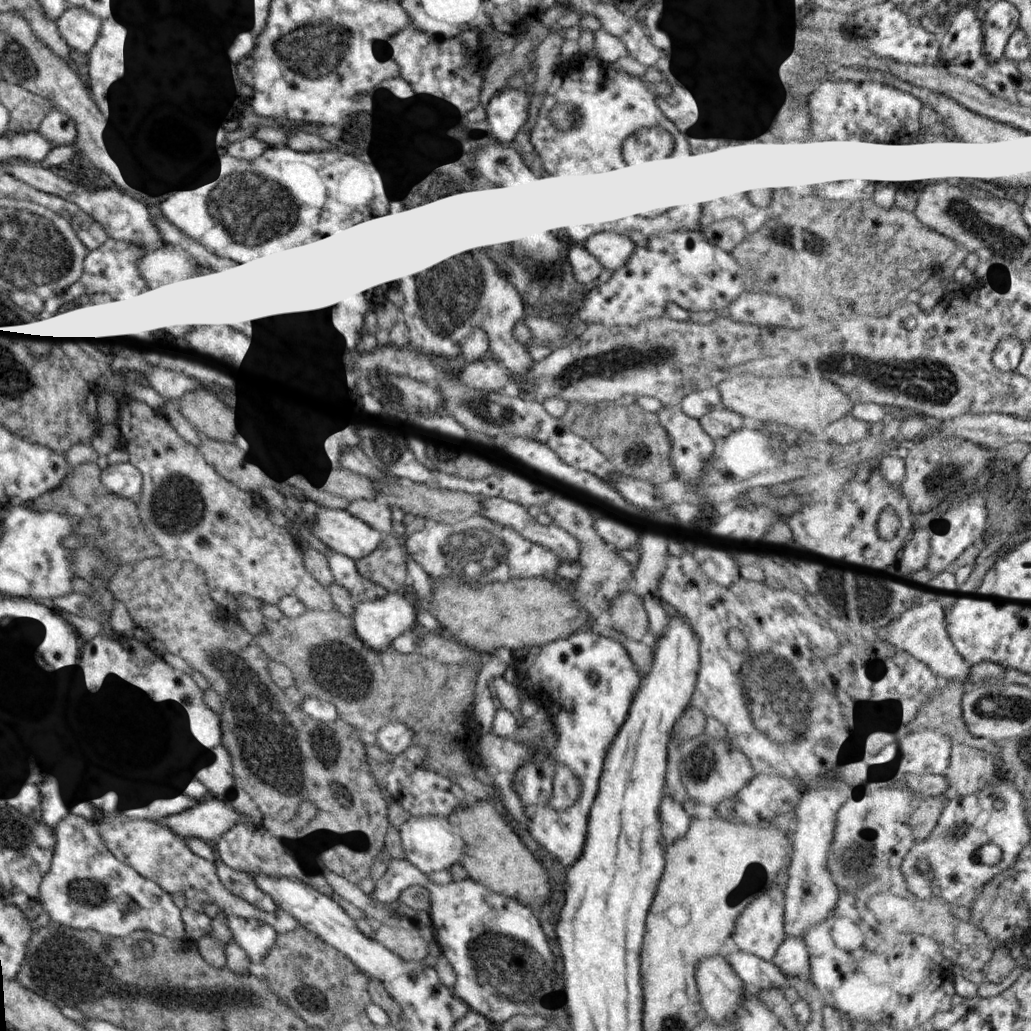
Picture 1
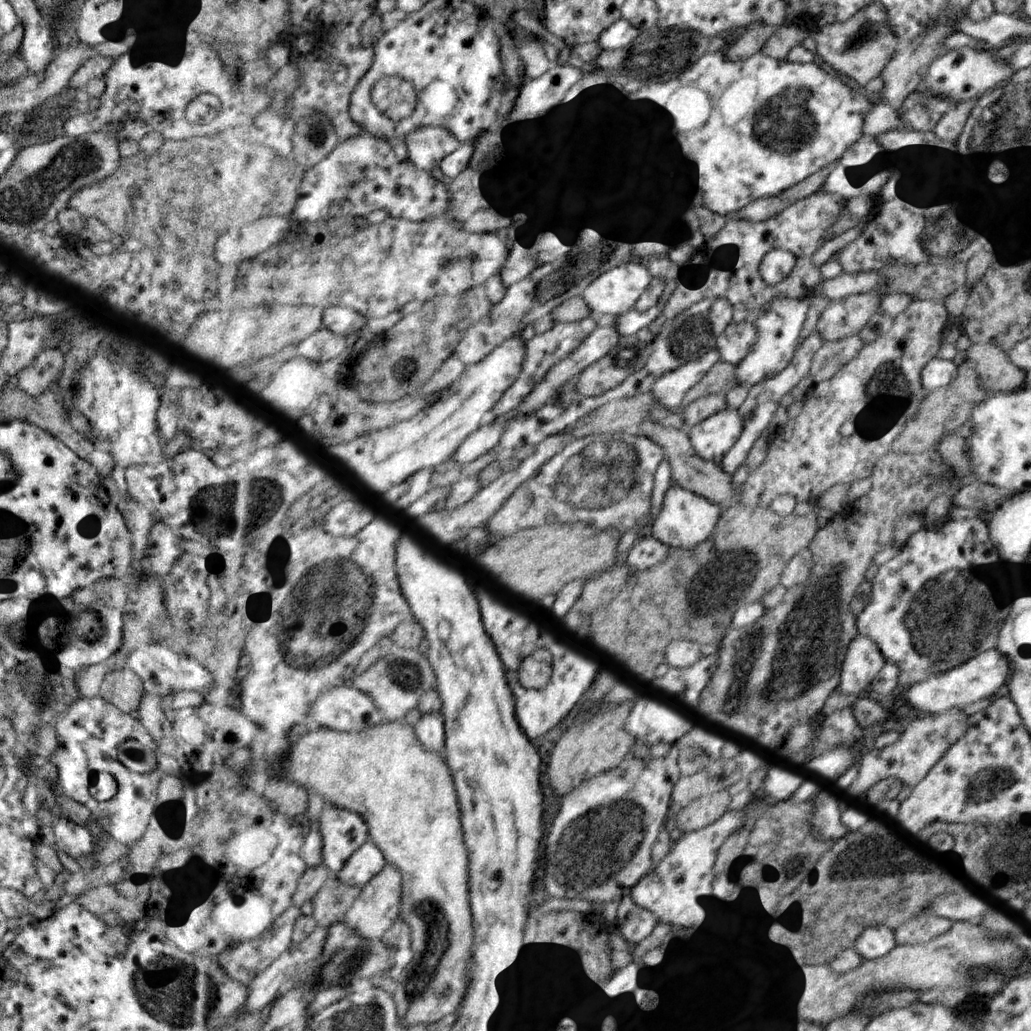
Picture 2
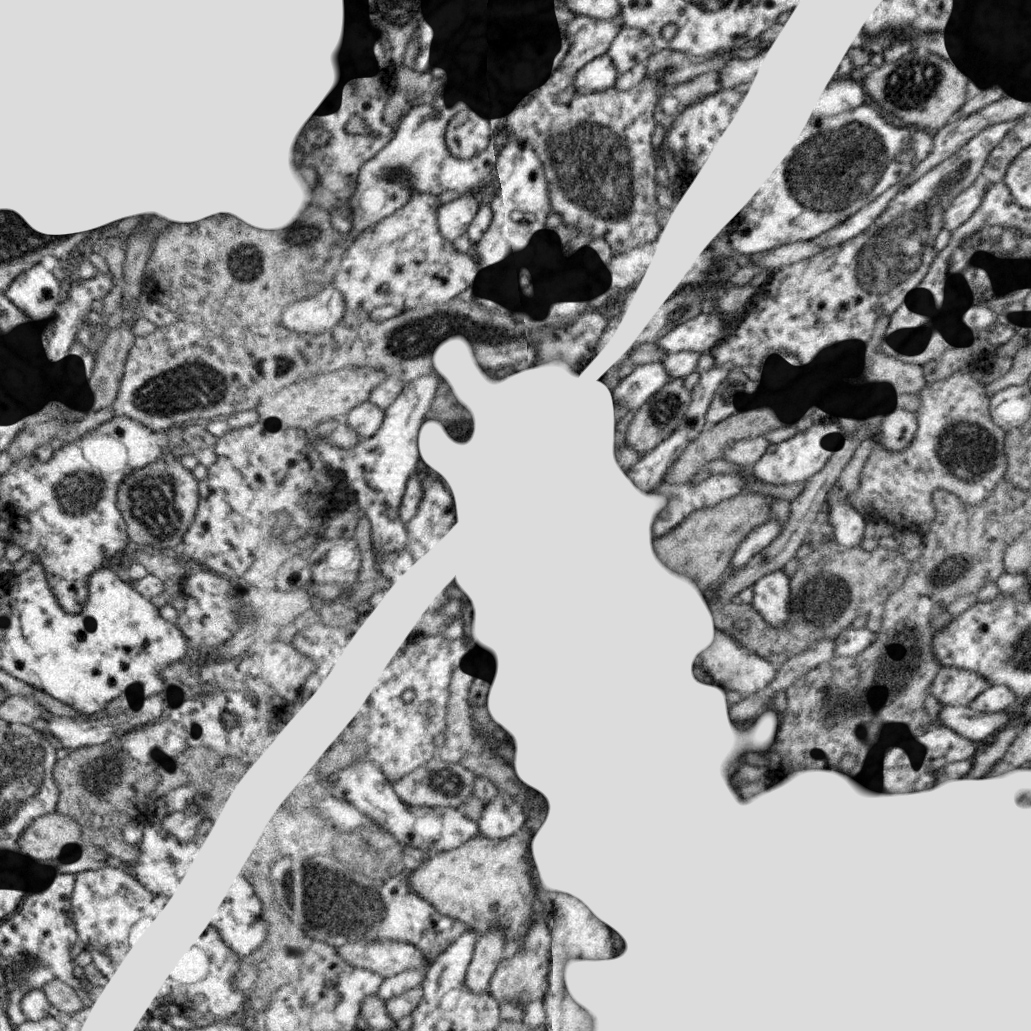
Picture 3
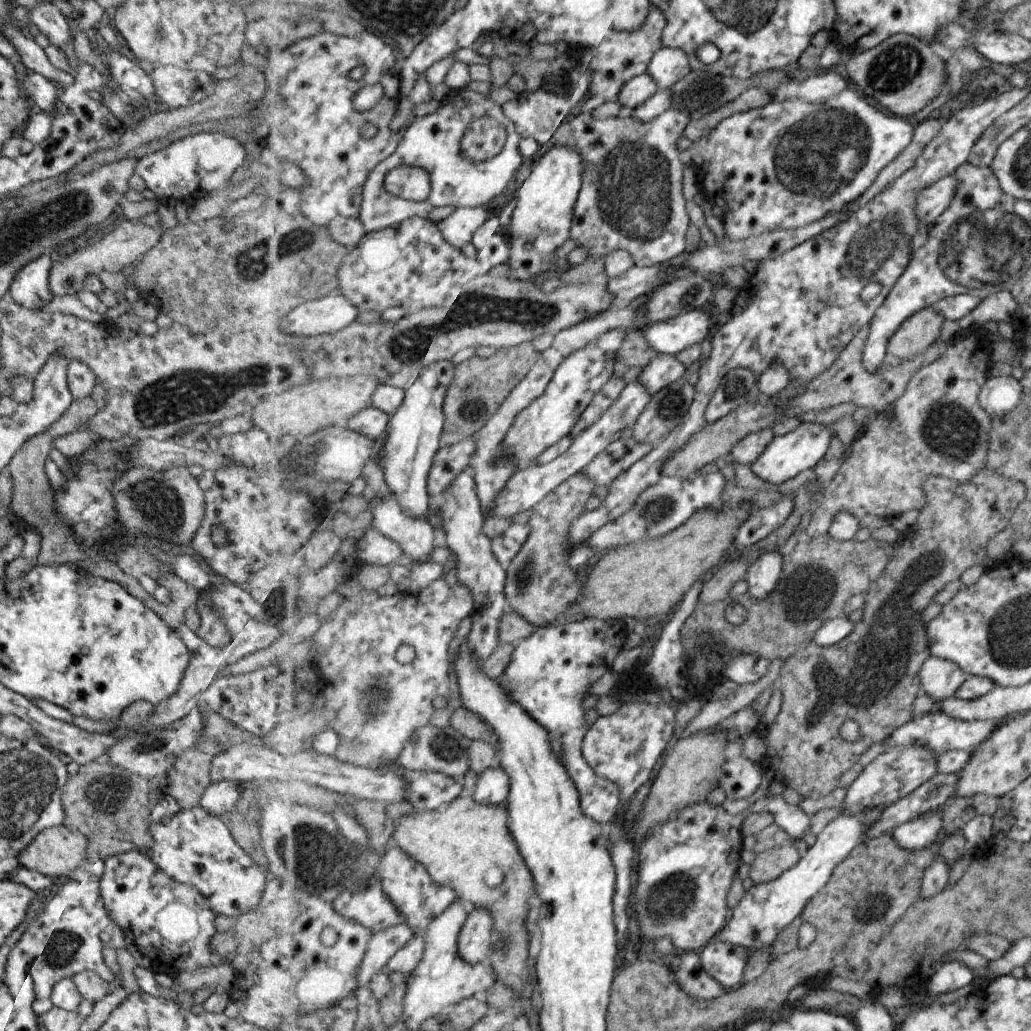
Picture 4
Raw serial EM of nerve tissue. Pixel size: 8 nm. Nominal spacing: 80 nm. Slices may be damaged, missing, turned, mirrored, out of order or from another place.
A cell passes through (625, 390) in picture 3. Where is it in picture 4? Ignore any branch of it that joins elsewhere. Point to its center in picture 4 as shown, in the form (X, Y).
(663, 372)

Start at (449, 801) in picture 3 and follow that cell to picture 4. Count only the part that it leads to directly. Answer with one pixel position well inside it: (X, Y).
(435, 749)

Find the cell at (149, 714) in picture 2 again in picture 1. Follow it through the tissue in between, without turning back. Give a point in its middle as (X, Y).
(924, 817)

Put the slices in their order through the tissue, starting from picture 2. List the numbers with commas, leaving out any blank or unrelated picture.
2, 1, 4, 3

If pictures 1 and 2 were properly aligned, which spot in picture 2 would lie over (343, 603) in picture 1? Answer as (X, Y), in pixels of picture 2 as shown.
(728, 503)

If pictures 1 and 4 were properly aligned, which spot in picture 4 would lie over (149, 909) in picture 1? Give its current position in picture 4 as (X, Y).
(1020, 810)

